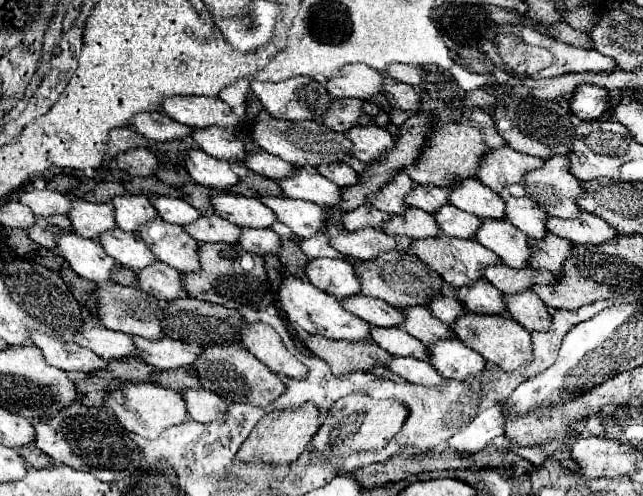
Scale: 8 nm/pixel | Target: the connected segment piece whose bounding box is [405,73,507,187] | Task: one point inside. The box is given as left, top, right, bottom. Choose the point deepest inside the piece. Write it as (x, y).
(460, 137)

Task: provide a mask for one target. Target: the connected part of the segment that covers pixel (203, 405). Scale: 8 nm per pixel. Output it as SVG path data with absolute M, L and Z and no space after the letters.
M185 389L183 399L187 403L191 419L205 425L213 421L223 421L223 415L227 413L227 403L209 389Z

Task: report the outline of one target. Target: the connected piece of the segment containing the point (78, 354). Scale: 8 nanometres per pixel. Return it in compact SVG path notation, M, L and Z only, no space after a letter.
M31 331L31 339L43 351L47 363L53 367L59 367L63 371L97 373L97 371L107 369L105 359L101 359L91 349L85 349L77 343L65 343L61 339L53 339L39 331Z

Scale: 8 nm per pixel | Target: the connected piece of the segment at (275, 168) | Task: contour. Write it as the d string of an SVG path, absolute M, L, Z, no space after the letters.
M249 151L249 157L247 157L245 165L253 173L269 177L269 179L275 179L275 181L285 179L287 175L291 175L291 173L297 171L295 165L291 165L291 163L287 163L287 161L271 155L267 151Z

